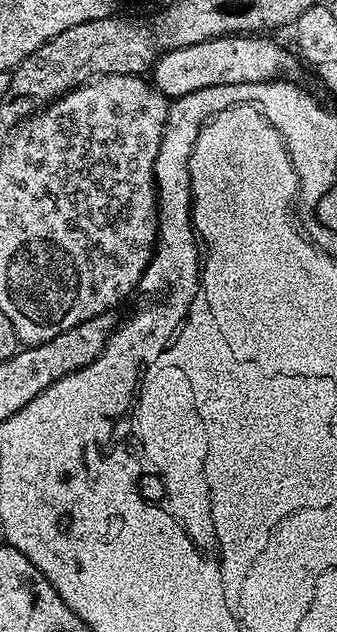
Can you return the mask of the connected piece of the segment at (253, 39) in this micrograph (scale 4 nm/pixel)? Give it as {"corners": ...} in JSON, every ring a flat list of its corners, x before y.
{"corners":[[236,34,205,40,195,46,162,52,151,69,152,83,164,96,176,98,220,84,267,82,286,75,293,60,273,40,261,34]]}

